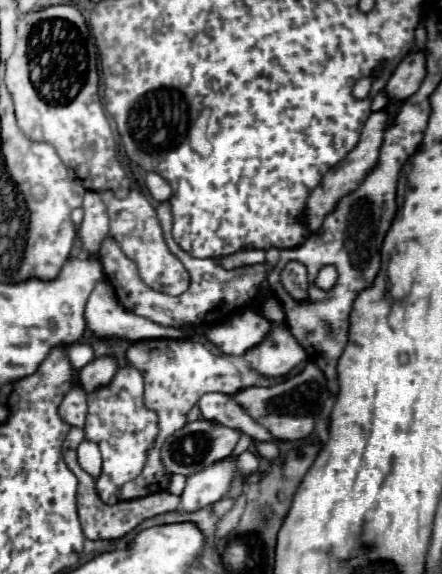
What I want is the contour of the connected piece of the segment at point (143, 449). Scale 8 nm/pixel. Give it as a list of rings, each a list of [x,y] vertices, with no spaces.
[[[134,366],[120,368],[108,386],[88,394],[84,432],[86,440],[96,442],[102,452],[102,472],[94,482],[96,492],[104,504],[116,504],[120,500],[120,488],[142,472],[148,450],[158,436],[158,416],[144,406],[144,376]]]

